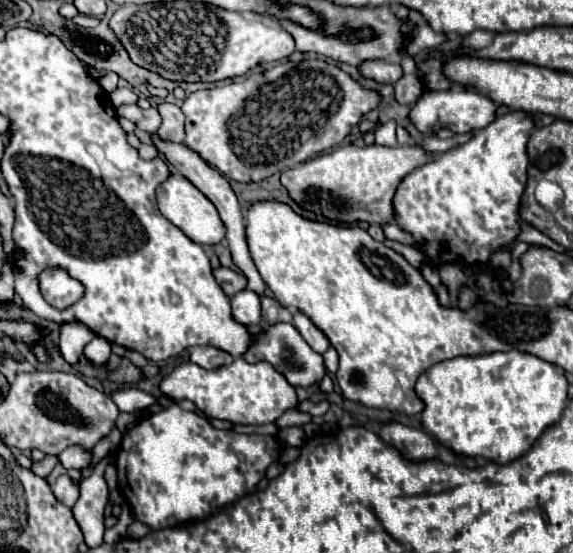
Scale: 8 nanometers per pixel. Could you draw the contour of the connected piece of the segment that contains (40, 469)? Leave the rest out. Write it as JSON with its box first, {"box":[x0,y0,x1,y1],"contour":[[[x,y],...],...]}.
{"box":[31,455,57,477],"contour":[[[49,455],[49,459],[39,461],[39,463],[33,463],[33,465],[31,465],[31,471],[33,471],[35,475],[39,475],[39,477],[47,477],[55,465],[57,465],[57,457]]]}

